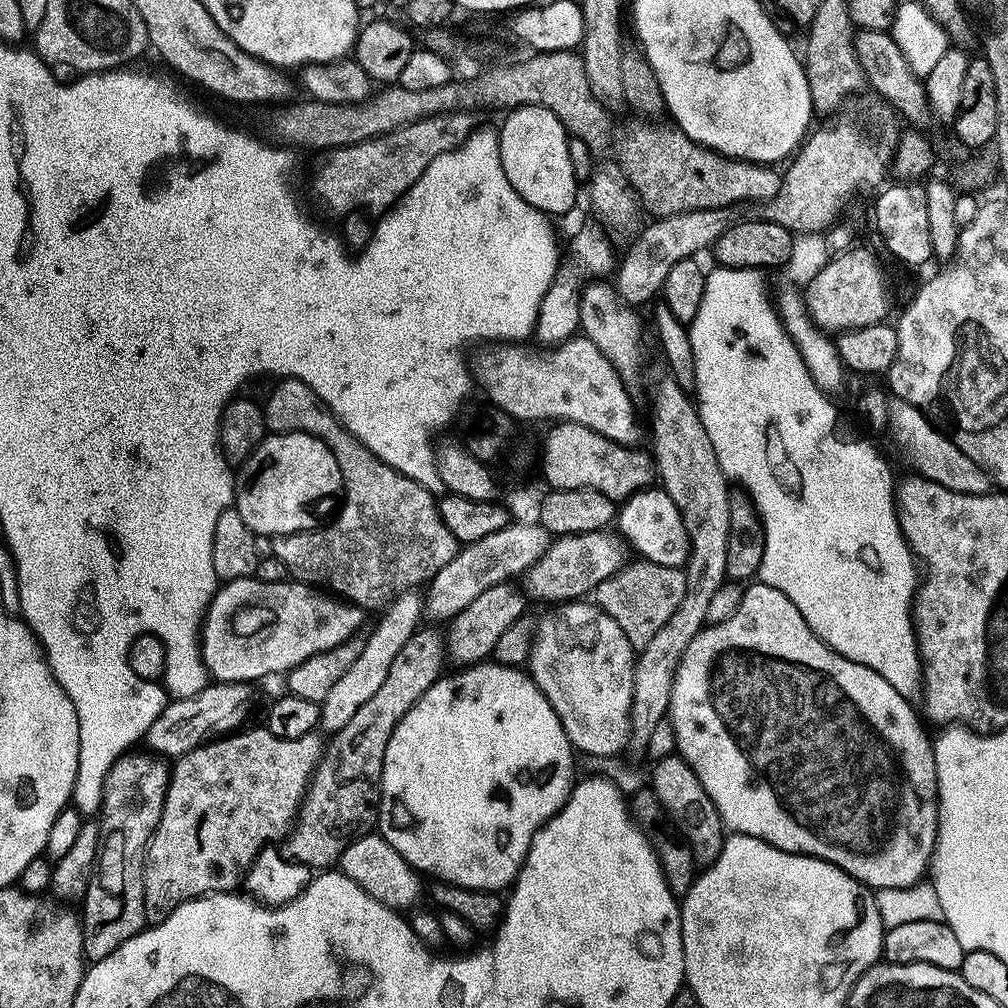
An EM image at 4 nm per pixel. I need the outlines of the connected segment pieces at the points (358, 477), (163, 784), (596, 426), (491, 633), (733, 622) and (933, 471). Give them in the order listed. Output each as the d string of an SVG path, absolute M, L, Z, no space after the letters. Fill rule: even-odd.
M284 378L277 384L280 385L269 394L268 401L263 401L262 404L265 429L272 434L305 432L316 436L334 454L344 479L344 491L334 519L328 522L333 524L325 523L313 531L296 532L293 536L273 536L270 540L271 555L286 562L286 570L293 581L327 590L365 610L383 609L400 593L420 586L416 584L423 585L430 581L458 551L454 534L446 530L446 522L442 522L440 517L437 497L418 482L414 482L414 478L406 478L406 474L382 462L361 440L354 438L354 434L345 430L339 418L322 403L318 394L314 394L314 390L306 386L306 382Z
M135 752L119 756L104 779L104 797L98 813L100 853L96 855L96 869L82 901L84 958L88 962L112 956L122 942L146 927L144 851L162 818L170 768L155 754Z
M577 334L571 340L563 340L561 344L547 350L523 348L524 346L520 342L500 342L495 346L484 346L471 361L475 383L484 387L485 394L492 399L489 401L495 407L501 408L520 422L548 420L547 422L581 424L619 444L632 446L639 441L636 439L640 436L640 420L636 417L635 406L632 405L633 393L628 391L614 366L610 366L606 354L602 354L602 350L598 350L598 346L594 346L594 342L590 342L587 336Z
M509 582L490 586L490 590L478 594L466 610L454 617L446 628L446 656L456 666L471 666L487 661L492 656L494 646L498 646L498 637L509 626L514 626L520 616L525 615L526 597L515 583ZM516 587L516 588L515 588Z
M749 583L744 588L744 597L740 599L740 605L735 614L730 618L726 618L720 624L708 624L701 628L700 633L690 642L690 646L686 646L686 654L680 659L667 713L667 719L670 722L672 720L672 732L676 735L676 744L680 747L677 748L679 755L684 757L684 760L694 770L694 774L698 774L698 782L702 782L702 787L706 789L706 794L710 794L710 802L714 802L724 827L729 833L753 836L762 842L772 844L775 848L781 848L787 852L797 852L800 856L813 856L819 860L830 862L834 866L838 866L846 874L853 876L859 884L863 884L869 890L886 887L906 888L921 883L929 871L932 854L936 850L936 827L938 826L938 810L936 806L938 797L936 794L936 753L934 744L930 736L928 740L927 734L924 733L924 728L920 725L921 717L918 715L918 712L918 717L916 717L916 712L912 709L913 701L909 697L898 694L898 690L894 690L894 686L890 686L890 682L886 682L886 678L882 678L882 674L870 670L870 666L862 666L858 662L847 660L842 654L838 654L830 647L829 644L821 642L814 634L814 630L810 630L806 618L802 618L802 614L798 614L798 606L794 606L794 602L790 602L790 598L786 598L786 594L782 594L782 590L774 590L769 584L752 583Z
M889 399L888 428L890 433L900 443L900 448L912 459L912 464L919 475L924 476L930 482L938 482L938 486L946 486L946 490L954 490L958 494L982 494L989 491L990 481L988 475L983 472L950 438L945 432L941 432L931 420L925 416L920 408L915 408L905 400Z

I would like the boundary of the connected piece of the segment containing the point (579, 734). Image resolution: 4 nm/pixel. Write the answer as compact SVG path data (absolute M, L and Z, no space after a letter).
M564 602L545 612L548 613L544 617L539 617L536 635L532 637L532 653L528 656L527 667L532 681L539 686L542 694L546 694L577 753L585 757L619 757L628 748L631 734L631 698L636 669L631 642L626 634L622 634L618 622L597 608L595 603Z

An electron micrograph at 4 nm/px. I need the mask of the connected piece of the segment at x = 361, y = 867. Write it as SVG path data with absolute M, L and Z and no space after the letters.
M379 834L359 836L348 844L339 858L338 868L346 878L350 878L350 882L362 886L366 894L370 894L387 908L409 910L421 903L421 877L415 868L404 861L402 854L398 854L398 850L394 850L394 846L390 846L390 842L386 842Z

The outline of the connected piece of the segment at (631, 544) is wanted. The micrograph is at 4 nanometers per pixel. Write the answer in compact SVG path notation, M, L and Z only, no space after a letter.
M663 487L643 488L641 492L623 501L619 505L614 521L619 535L626 541L629 549L637 557L658 562L658 566L674 566L679 568L688 563L688 535L682 522L682 514L678 506L674 506L674 498L664 492Z

